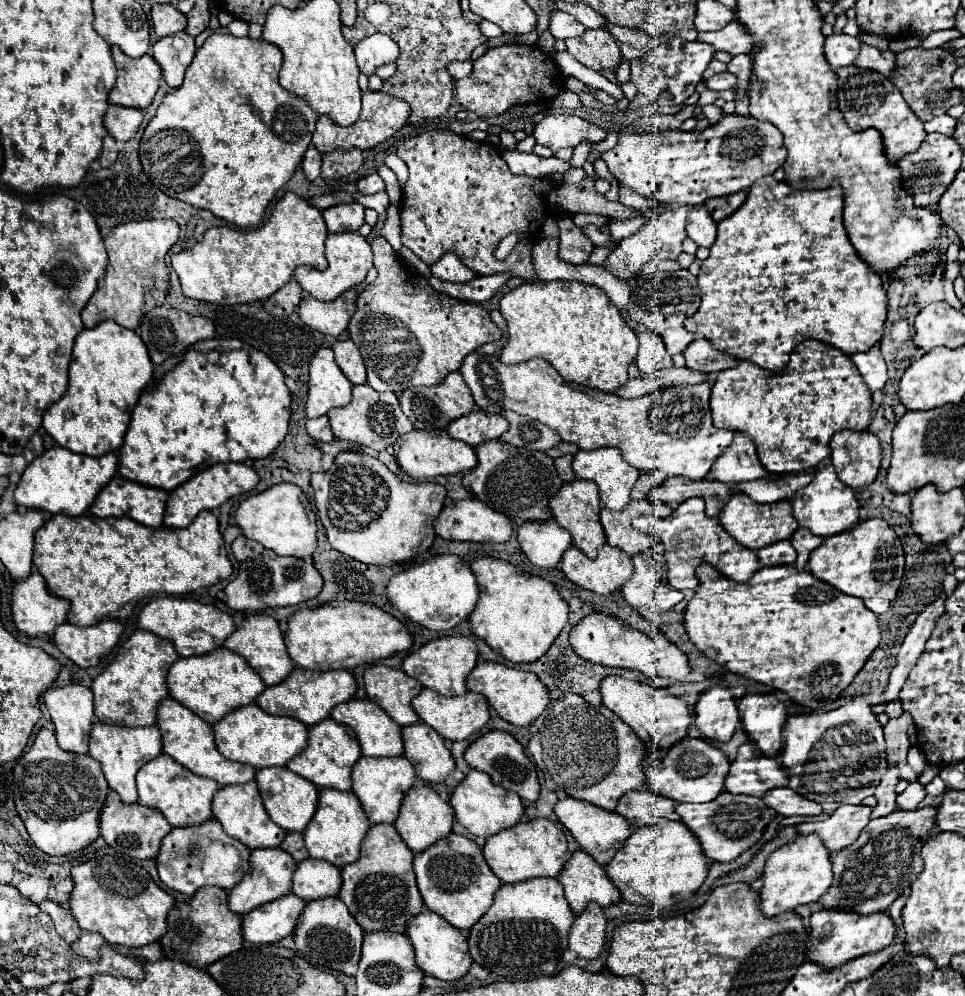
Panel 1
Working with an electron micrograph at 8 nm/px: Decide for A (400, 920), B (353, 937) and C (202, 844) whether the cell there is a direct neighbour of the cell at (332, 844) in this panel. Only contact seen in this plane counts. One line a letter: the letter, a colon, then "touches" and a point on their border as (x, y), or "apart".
A: touches (359, 849)
B: apart
C: apart

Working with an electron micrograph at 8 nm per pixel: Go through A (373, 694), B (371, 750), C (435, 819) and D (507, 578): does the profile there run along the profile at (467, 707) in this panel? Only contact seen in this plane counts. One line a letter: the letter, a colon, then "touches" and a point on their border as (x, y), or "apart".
A: touches (411, 704)
B: apart
C: apart
D: apart

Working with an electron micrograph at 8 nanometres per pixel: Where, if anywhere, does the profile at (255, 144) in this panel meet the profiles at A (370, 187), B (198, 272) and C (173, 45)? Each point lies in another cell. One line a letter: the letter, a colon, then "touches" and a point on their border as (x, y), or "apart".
A: apart
B: touches (247, 227)
C: touches (185, 71)

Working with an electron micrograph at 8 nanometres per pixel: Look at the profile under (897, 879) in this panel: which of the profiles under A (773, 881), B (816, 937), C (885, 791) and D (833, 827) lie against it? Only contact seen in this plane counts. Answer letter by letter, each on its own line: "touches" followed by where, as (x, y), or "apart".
A: touches (831, 881)
B: touches (850, 911)
C: touches (883, 815)
D: touches (853, 841)

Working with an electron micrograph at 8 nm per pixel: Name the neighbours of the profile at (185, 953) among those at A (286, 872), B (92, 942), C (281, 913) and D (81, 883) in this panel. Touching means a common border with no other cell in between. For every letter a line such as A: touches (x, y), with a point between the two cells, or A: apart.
A: touches (229, 907)
B: apart
C: touches (240, 928)
D: touches (165, 922)

